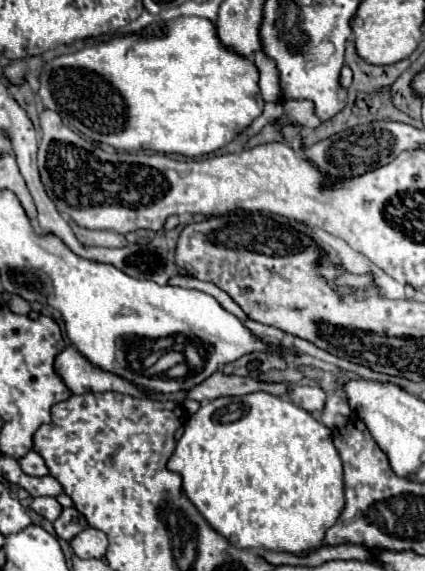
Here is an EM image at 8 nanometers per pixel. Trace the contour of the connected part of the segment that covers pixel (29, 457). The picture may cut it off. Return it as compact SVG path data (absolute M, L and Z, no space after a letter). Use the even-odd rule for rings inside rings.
M28 451L24 457L18 459L18 463L20 463L22 471L28 475L48 475L48 469L46 469L42 457L34 451Z

